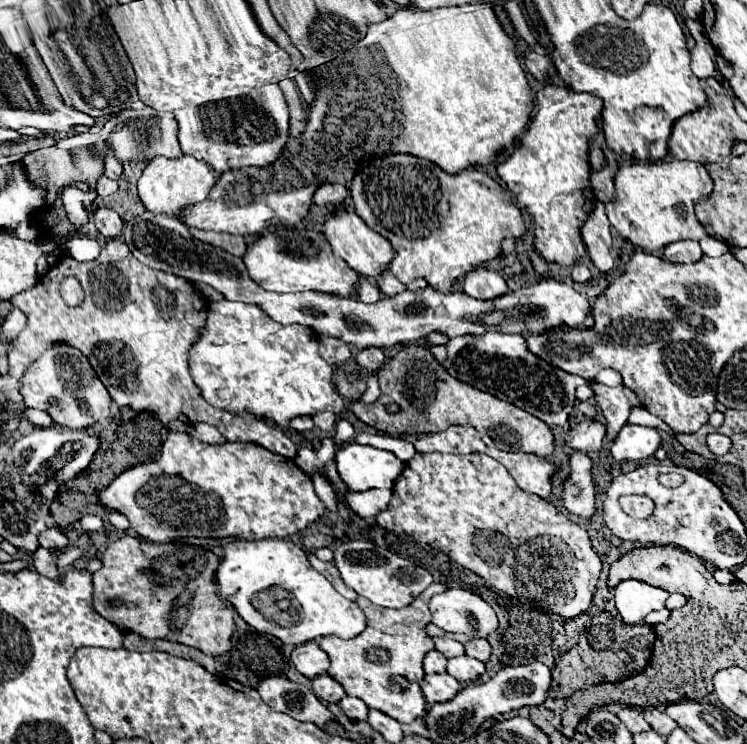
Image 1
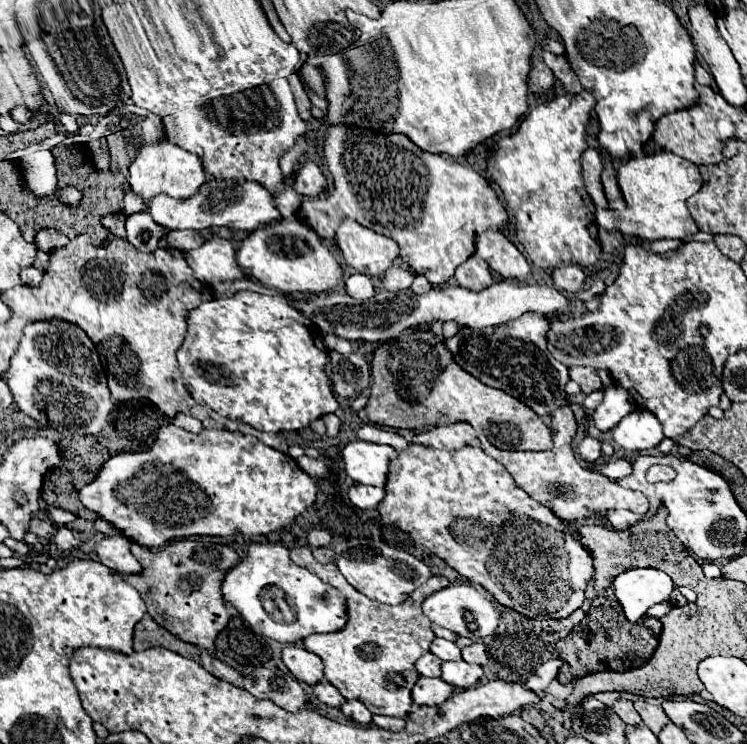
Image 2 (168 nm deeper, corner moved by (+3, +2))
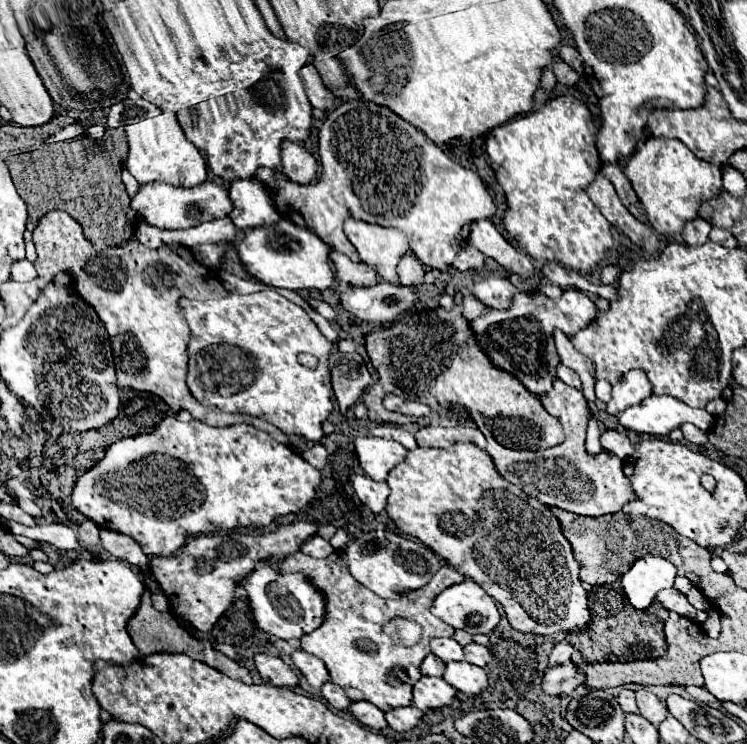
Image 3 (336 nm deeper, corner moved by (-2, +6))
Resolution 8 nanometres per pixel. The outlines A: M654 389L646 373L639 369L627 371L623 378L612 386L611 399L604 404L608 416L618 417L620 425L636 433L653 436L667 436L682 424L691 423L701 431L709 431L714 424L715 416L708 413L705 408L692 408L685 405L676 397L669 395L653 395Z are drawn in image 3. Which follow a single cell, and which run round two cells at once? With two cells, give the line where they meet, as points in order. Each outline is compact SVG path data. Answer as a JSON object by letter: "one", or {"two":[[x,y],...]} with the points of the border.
{"A":{"two":[[652,394],[640,402],[628,406],[617,416]]}}

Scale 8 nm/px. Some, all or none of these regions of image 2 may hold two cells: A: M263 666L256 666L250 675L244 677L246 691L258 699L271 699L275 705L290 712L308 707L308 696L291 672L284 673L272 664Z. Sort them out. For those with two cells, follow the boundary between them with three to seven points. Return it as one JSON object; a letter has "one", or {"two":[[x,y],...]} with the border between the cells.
{"A":"one"}

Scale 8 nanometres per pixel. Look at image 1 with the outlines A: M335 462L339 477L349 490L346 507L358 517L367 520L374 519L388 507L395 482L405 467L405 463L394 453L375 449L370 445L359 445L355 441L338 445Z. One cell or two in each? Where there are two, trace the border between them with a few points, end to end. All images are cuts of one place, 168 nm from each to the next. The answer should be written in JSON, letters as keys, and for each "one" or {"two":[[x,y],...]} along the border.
{"A":{"two":[[391,490],[386,487],[374,487],[349,492]]}}

